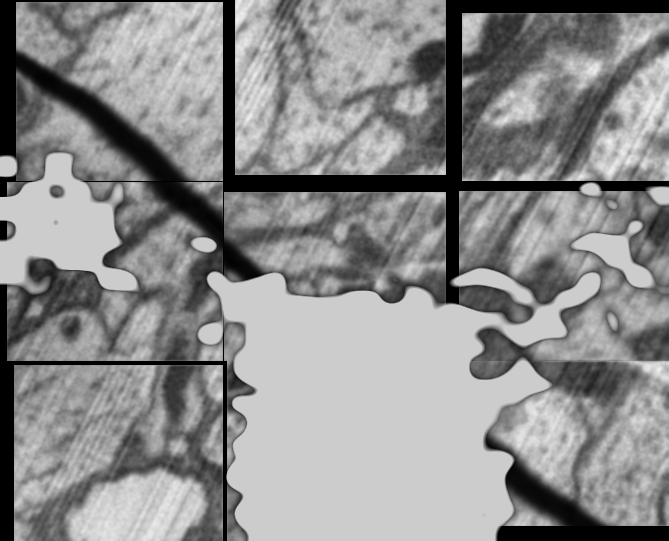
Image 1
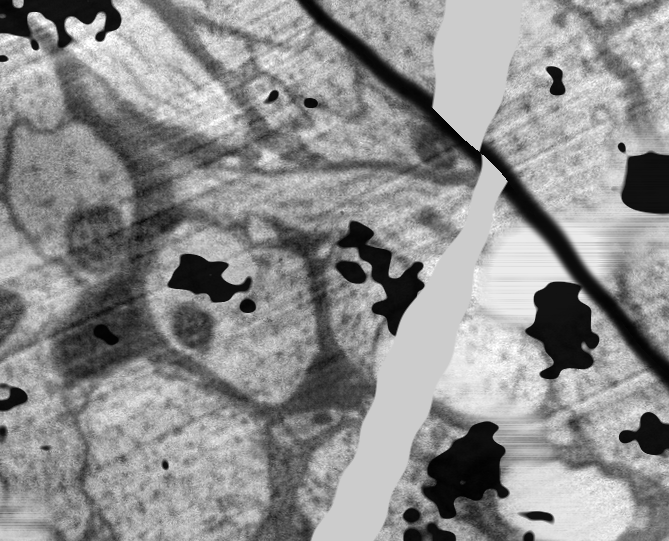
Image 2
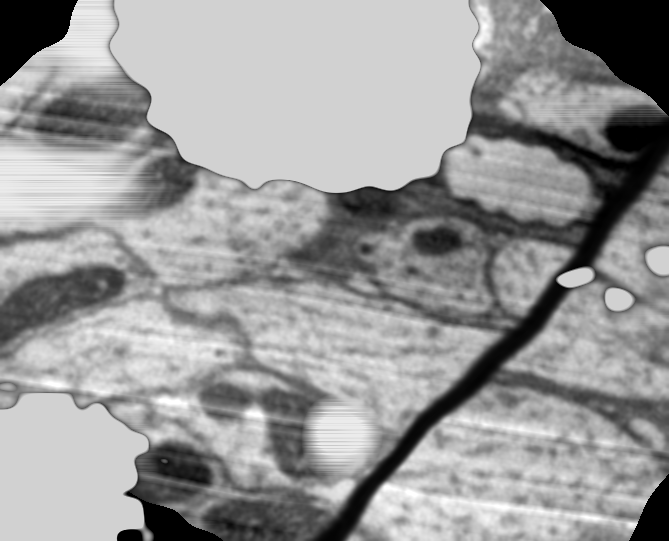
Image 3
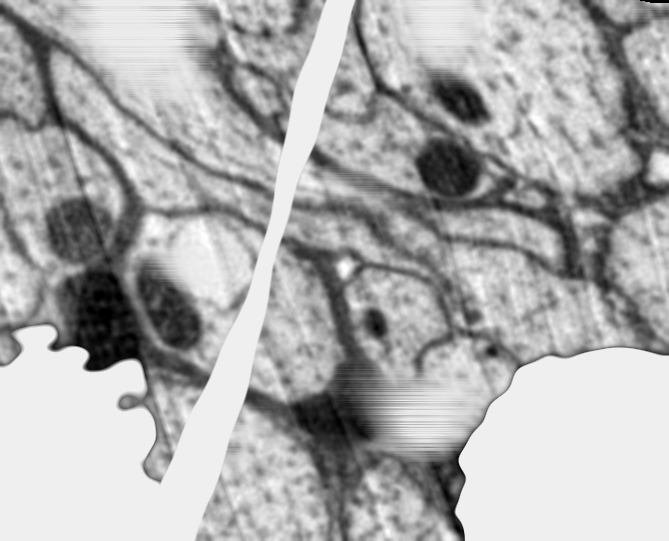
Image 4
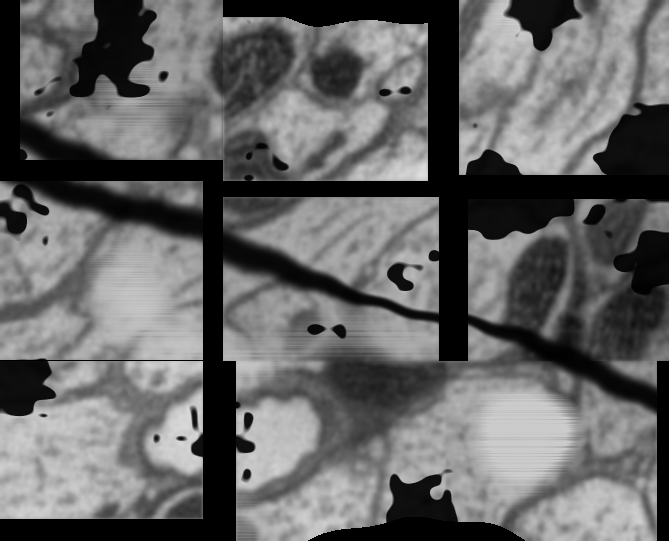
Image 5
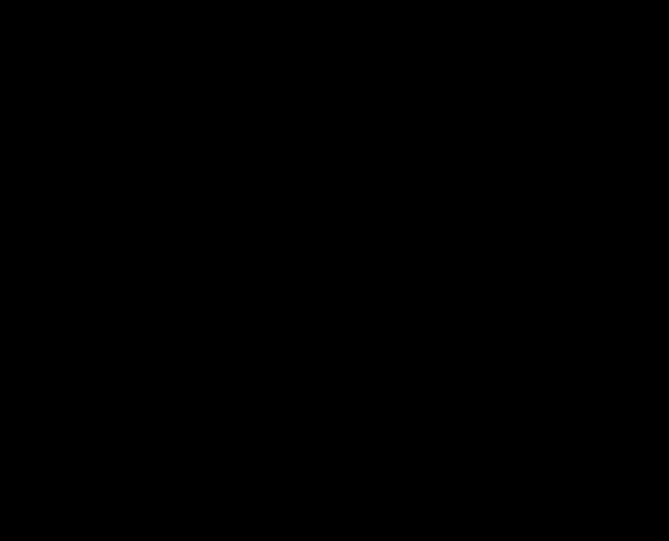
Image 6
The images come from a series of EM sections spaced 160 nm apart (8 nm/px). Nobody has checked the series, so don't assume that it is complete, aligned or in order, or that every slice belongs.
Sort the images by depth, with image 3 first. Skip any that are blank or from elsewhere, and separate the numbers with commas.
3, 5, 4, 2, 1

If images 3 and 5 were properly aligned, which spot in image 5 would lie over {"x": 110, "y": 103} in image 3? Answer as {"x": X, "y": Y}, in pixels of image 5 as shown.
{"x": 631, "y": 321}

